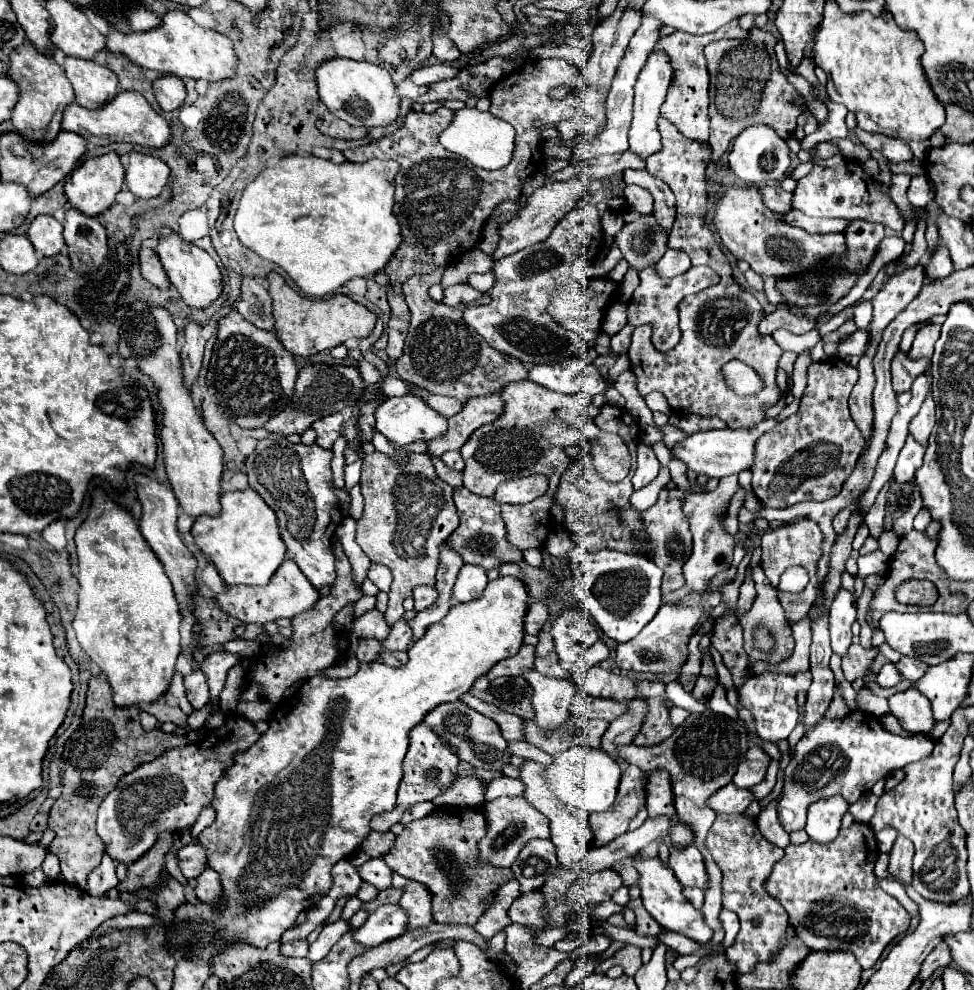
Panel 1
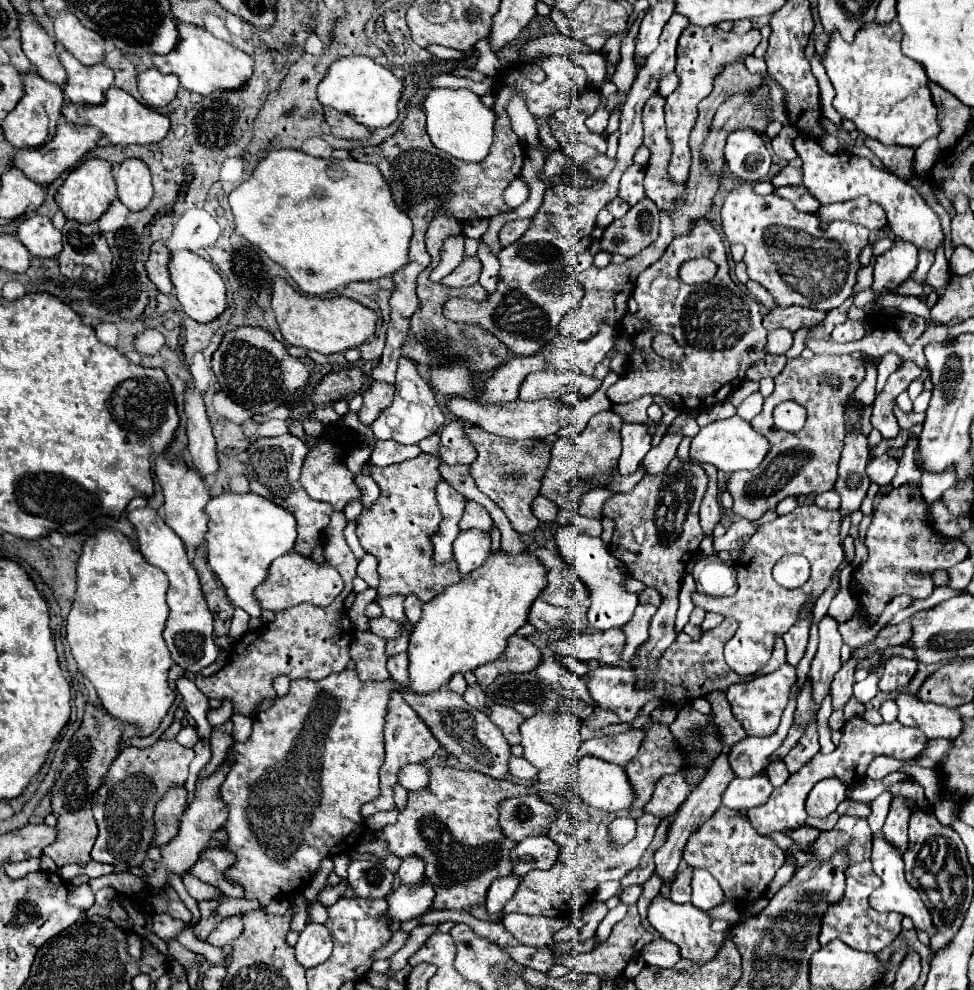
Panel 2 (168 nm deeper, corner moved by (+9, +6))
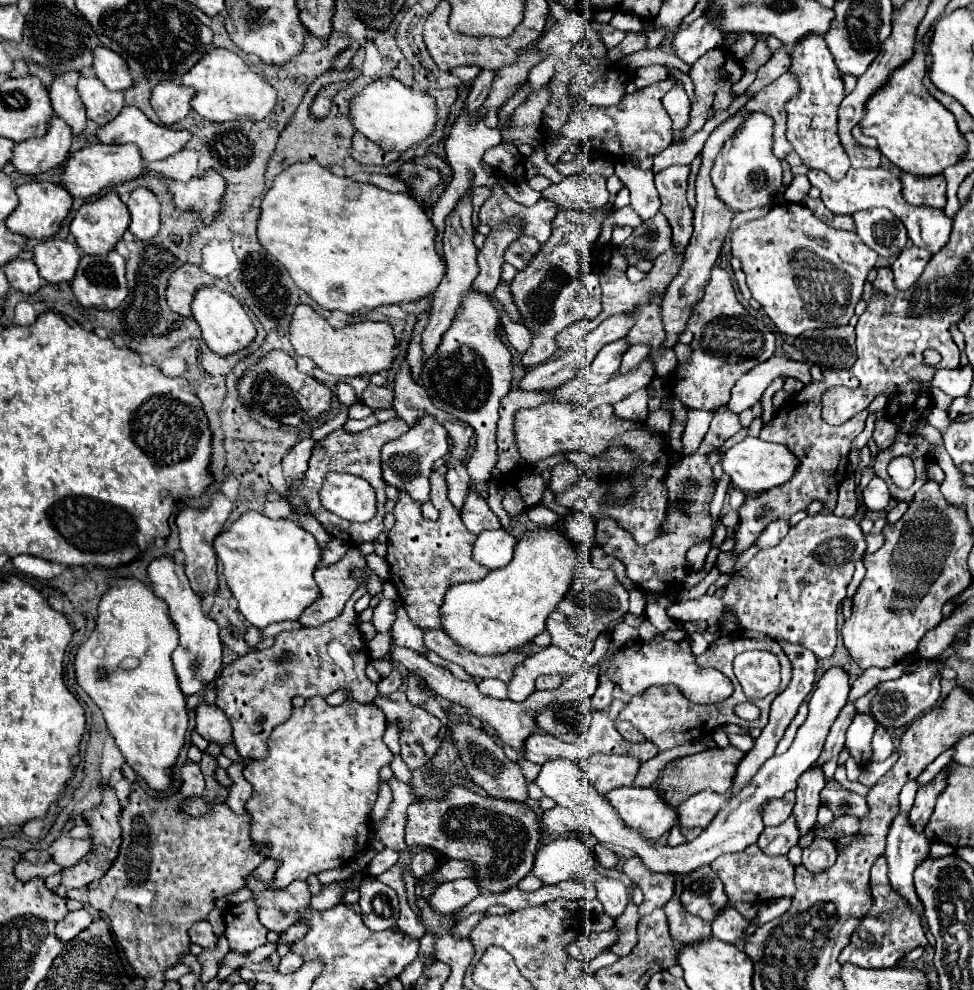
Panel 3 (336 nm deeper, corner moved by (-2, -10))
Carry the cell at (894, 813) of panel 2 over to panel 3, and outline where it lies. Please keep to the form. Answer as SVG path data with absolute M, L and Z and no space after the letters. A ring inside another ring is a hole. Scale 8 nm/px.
M942 770L942 772L938 772L938 776L930 784L926 784L918 790L914 806L910 810L910 820L912 820L916 832L924 832L924 826L926 826L926 822L930 820L930 816L934 812L936 798L946 788L946 784L948 784L948 772Z

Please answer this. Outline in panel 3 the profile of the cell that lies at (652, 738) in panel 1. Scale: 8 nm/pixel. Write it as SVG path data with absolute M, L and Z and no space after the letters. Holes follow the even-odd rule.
M736 746L728 748L716 748L716 750L704 750L694 756L684 756L680 760L674 760L666 766L662 776L658 778L658 792L670 802L670 804L680 804L688 796L700 792L700 790L714 790L714 792L728 792L730 790L730 780L734 780L734 764L742 760L746 752L738 750Z

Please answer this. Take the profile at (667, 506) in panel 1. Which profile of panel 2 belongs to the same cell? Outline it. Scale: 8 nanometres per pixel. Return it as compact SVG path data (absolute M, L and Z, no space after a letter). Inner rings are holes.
M673 458L663 474L643 476L643 480L631 492L615 494L603 506L603 514L617 522L609 544L611 552L627 564L637 580L655 588L663 598L655 616L651 618L645 646L637 648L635 652L635 672L639 672L639 684L643 684L643 672L655 672L659 656L677 638L675 616L679 608L681 578L705 536L699 524L699 506L707 492L707 482L709 478L699 464L681 464L677 458Z

